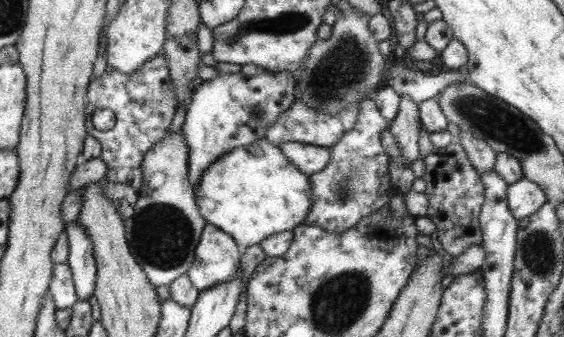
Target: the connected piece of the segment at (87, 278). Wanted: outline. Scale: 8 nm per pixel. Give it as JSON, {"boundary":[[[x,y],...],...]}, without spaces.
{"boundary":[[[77,220],[67,222],[64,232],[68,241],[66,264],[72,273],[77,300],[86,300],[92,295],[96,281],[96,263],[90,237]]]}

